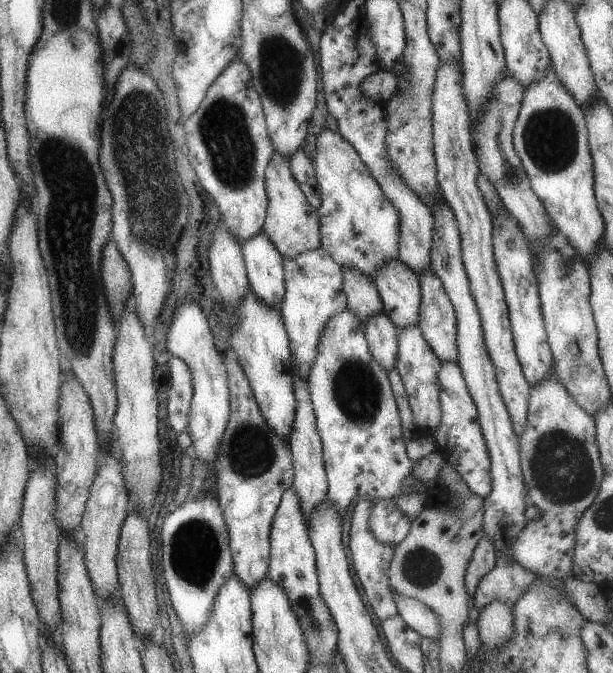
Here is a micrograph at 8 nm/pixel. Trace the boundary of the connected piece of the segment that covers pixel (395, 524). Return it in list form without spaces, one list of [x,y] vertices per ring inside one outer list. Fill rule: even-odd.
[[[375,498],[371,501],[368,528],[376,542],[389,546],[399,544],[409,531],[409,520],[395,504],[395,498]]]

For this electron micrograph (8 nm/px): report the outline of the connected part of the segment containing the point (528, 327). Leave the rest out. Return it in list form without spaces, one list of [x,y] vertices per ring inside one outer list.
[[[509,211],[495,212],[491,222],[493,262],[495,262],[495,272],[499,276],[499,284],[503,288],[514,351],[524,380],[529,386],[533,386],[541,378],[551,374],[549,367],[552,366],[553,358],[542,320],[536,278],[531,270],[531,254],[523,230]]]

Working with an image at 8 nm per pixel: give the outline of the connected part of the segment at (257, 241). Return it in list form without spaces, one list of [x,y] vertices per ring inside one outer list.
[[[263,231],[240,247],[251,292],[267,306],[279,308],[285,282],[281,254]]]

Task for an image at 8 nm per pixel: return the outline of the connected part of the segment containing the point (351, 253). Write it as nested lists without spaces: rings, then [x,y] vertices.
[[[322,125],[315,139],[315,156],[313,170],[317,188],[321,194],[321,204],[316,209],[320,226],[320,247],[329,254],[329,258],[339,266],[347,266],[371,278],[379,266],[383,266],[391,258],[398,259],[399,247],[399,213],[393,204],[385,198],[381,187],[369,174],[369,169],[359,158],[357,151],[347,142],[338,131],[333,132]]]

